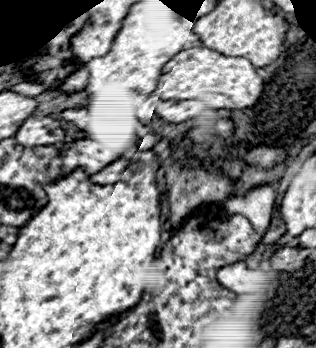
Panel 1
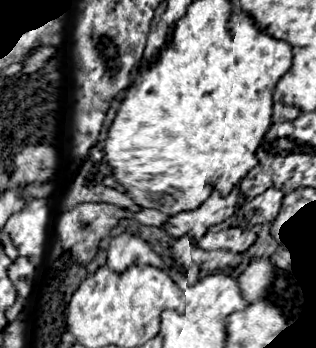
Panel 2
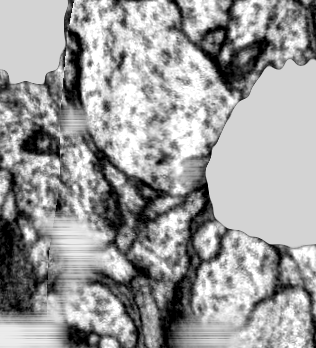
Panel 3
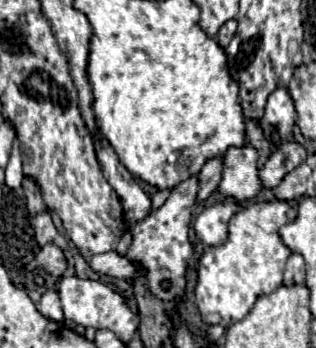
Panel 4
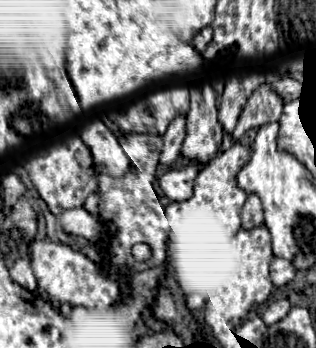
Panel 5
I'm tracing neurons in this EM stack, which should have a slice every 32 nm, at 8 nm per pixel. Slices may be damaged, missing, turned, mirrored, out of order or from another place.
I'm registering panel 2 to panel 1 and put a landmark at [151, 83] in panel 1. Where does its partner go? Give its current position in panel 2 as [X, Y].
[166, 321]

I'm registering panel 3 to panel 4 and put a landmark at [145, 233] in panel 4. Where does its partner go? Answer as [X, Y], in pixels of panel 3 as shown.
[143, 233]

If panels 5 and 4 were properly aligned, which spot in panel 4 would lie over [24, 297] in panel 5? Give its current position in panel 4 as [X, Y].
[48, 329]

